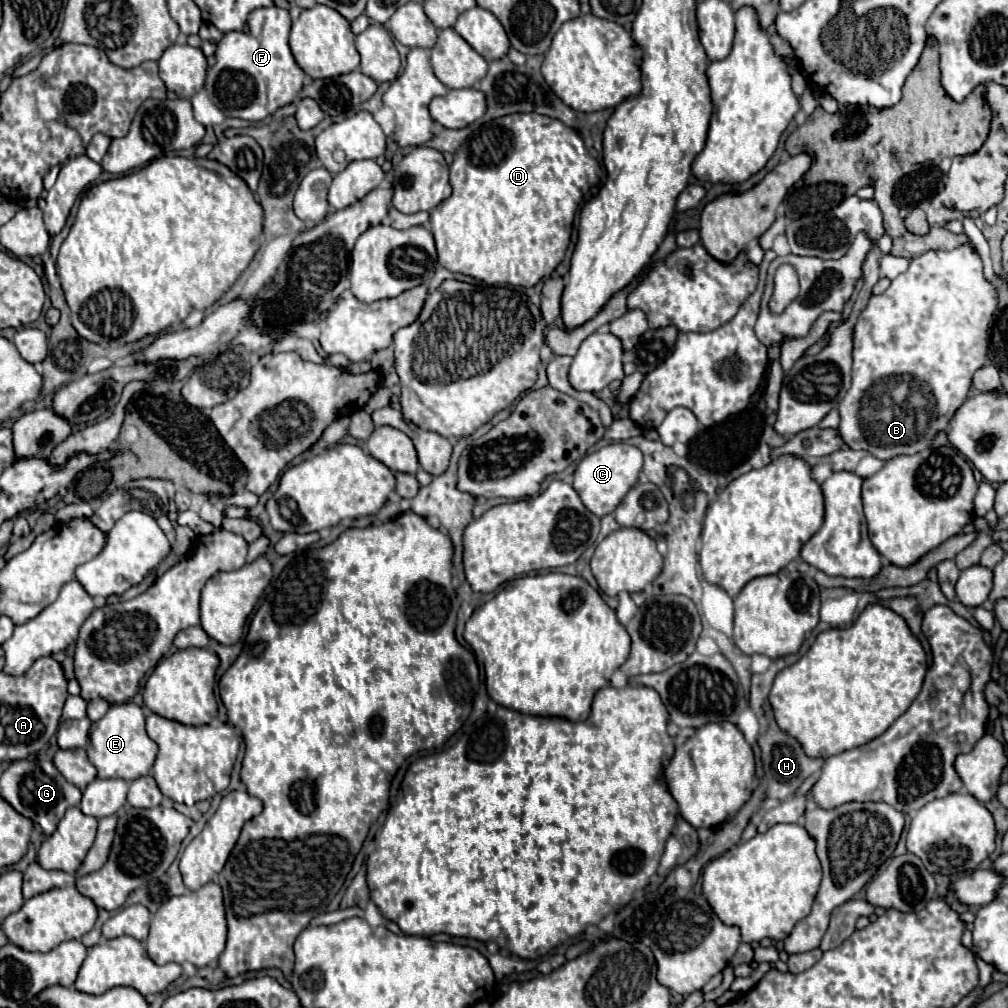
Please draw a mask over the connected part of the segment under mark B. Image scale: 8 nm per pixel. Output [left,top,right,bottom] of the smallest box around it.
[839,243,999,461]

